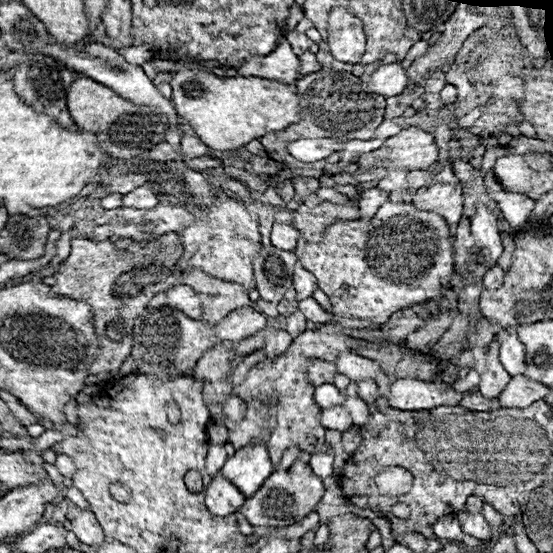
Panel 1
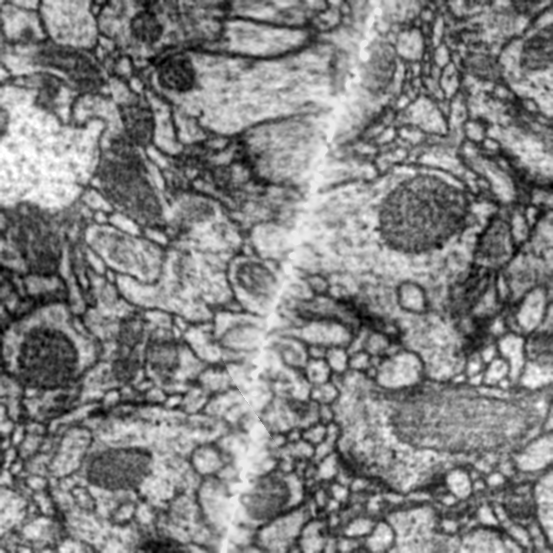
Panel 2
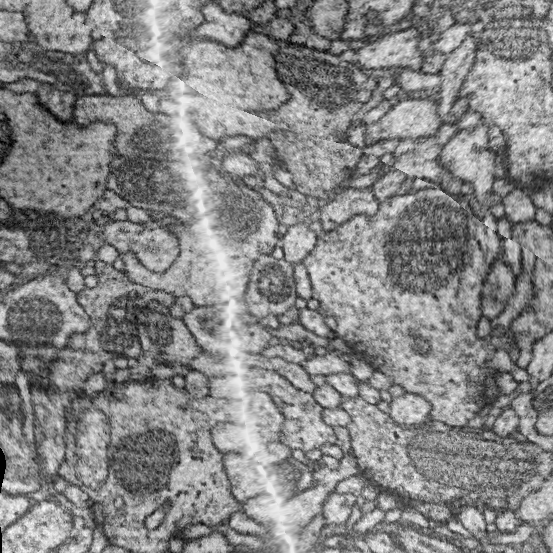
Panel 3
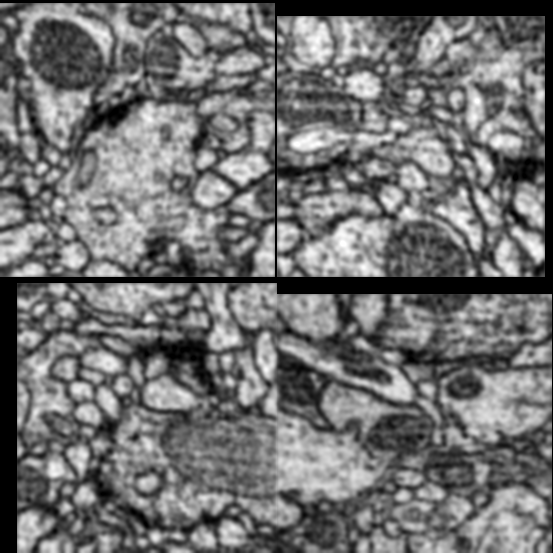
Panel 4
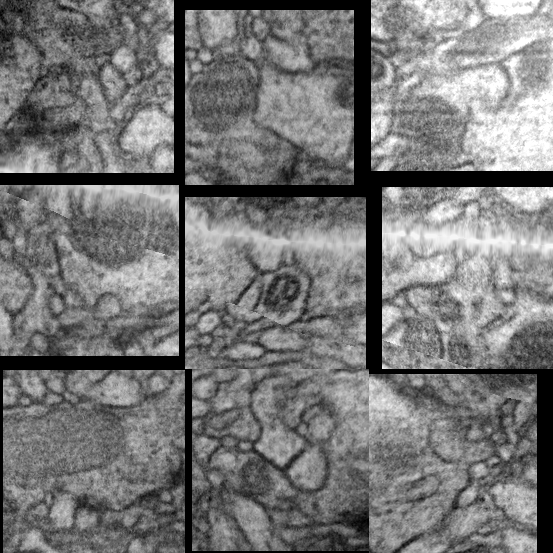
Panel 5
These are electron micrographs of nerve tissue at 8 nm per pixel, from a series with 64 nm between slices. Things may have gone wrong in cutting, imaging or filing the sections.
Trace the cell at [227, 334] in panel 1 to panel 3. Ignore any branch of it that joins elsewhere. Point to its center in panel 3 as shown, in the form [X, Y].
[253, 338]

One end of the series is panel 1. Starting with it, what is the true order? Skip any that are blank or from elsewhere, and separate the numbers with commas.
1, 4, 5, 2, 3

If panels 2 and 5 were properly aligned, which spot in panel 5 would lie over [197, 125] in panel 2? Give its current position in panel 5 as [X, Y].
[327, 138]

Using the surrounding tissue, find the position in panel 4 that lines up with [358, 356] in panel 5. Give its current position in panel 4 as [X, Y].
[175, 76]

